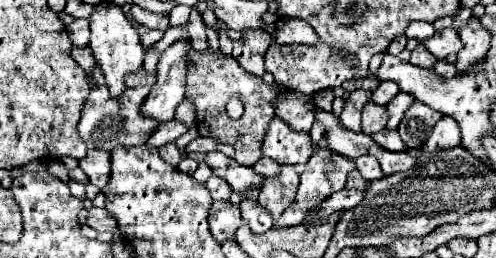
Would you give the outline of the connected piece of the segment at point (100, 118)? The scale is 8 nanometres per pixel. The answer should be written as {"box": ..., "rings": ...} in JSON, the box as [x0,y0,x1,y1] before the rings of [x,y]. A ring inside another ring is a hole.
{"box":[78,67,158,151],"rings":[[[98,67],[92,71],[96,79],[96,87],[90,91],[82,117],[78,121],[78,133],[82,141],[86,141],[88,149],[104,149],[112,151],[114,147],[130,147],[130,145],[144,145],[146,139],[152,135],[152,131],[158,127],[158,121],[152,121],[150,117],[140,115],[140,105],[146,99],[150,87],[156,83],[156,75],[148,75],[144,69],[138,73],[130,73],[126,77],[126,93],[120,95],[118,99],[110,99],[108,87],[104,83],[104,77]]]}

